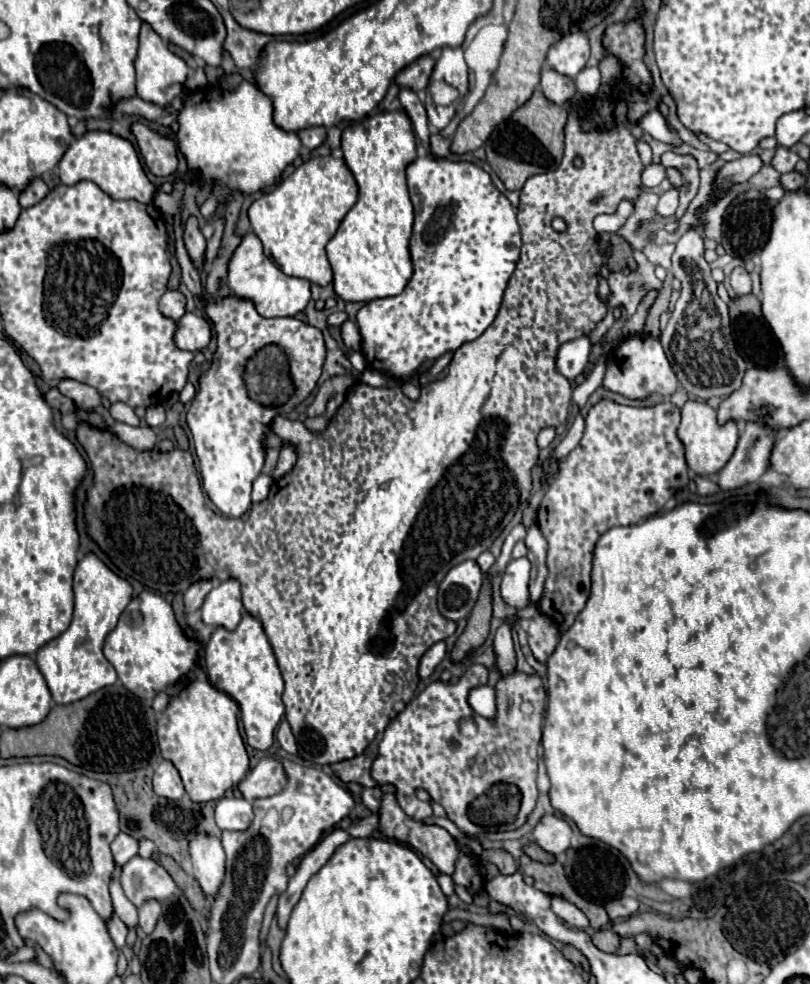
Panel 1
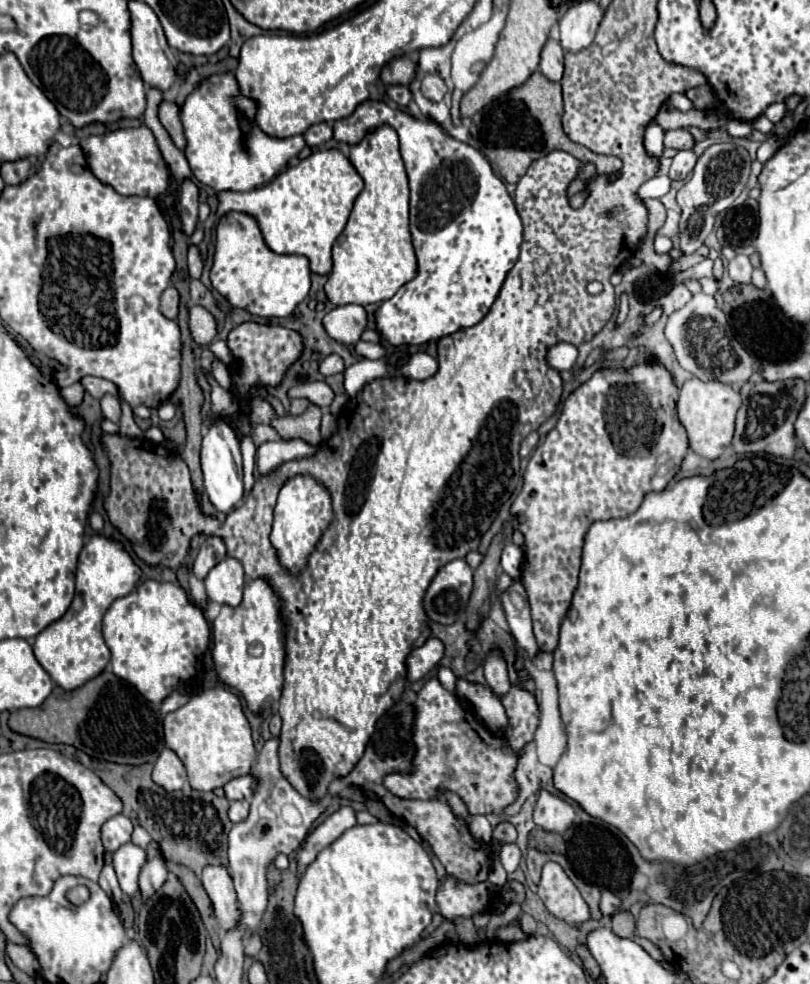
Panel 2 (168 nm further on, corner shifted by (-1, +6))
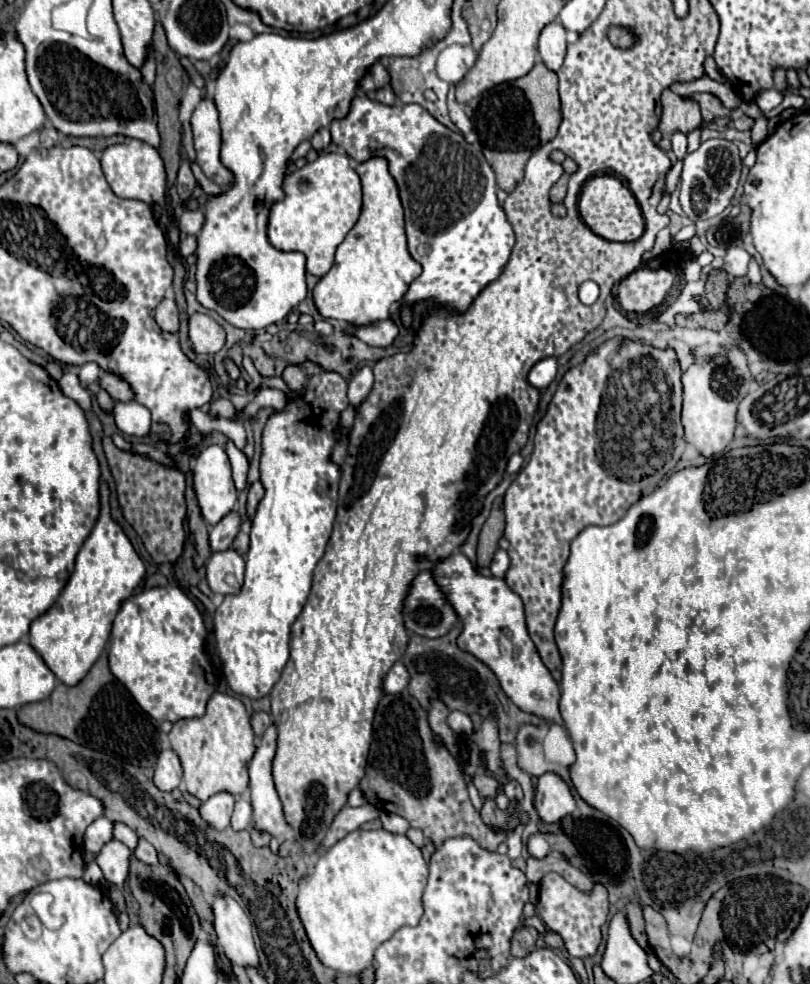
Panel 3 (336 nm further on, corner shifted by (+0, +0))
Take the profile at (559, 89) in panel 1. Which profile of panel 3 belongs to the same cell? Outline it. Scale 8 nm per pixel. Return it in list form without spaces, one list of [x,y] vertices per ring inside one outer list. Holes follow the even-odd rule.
[[[550,23],[544,27],[544,31],[540,33],[540,41],[538,41],[538,55],[540,61],[550,69],[550,71],[558,71],[562,67],[564,55],[566,55],[566,29],[558,23]]]

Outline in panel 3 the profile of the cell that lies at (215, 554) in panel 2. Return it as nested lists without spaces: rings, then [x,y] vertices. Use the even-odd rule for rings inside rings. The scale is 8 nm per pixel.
[[[228,513],[218,525],[214,525],[210,529],[210,551],[216,553],[216,551],[230,549],[236,533],[240,529],[240,523],[242,523],[242,519],[236,513]]]

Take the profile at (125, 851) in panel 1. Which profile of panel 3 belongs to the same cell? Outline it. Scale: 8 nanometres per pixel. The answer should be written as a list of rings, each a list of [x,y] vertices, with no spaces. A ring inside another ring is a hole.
[[[100,817],[96,819],[88,829],[86,829],[86,835],[84,835],[84,847],[86,851],[90,851],[92,855],[98,855],[100,853],[100,847],[104,847],[104,843],[112,841],[114,839],[114,821],[106,819],[106,817]]]

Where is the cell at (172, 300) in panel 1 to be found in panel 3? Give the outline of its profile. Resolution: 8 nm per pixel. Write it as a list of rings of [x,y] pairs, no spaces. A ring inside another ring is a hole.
[[[172,297],[162,299],[162,303],[156,307],[156,323],[170,333],[178,331],[178,307]]]

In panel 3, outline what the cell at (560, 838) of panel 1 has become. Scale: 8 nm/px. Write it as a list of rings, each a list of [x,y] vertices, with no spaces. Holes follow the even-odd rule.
[[[546,773],[538,779],[534,807],[544,823],[558,823],[574,813],[576,803],[568,785],[554,773]]]

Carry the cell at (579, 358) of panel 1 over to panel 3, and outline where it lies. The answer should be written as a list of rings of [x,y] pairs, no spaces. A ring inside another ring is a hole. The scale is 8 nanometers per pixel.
[[[546,357],[532,367],[532,371],[528,375],[528,381],[538,389],[546,389],[556,379],[556,373],[558,373],[558,359],[556,357]]]

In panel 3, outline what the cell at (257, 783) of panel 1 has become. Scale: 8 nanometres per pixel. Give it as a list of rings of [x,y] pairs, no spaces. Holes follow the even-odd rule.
[[[226,791],[212,795],[202,807],[200,813],[202,817],[216,829],[226,829],[230,825],[232,809],[236,803],[236,795],[228,795]]]

